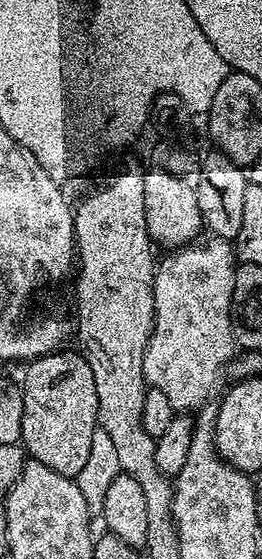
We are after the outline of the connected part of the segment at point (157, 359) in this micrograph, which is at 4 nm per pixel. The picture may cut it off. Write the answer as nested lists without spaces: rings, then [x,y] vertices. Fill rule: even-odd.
[[[210,236],[208,240],[174,248],[170,257],[162,261],[160,258],[153,274],[153,330],[143,355],[143,375],[152,388],[163,391],[171,399],[174,411],[201,409],[213,396],[216,398],[222,388],[221,373],[223,377],[235,353],[233,324],[229,318],[235,249],[224,237]]]

